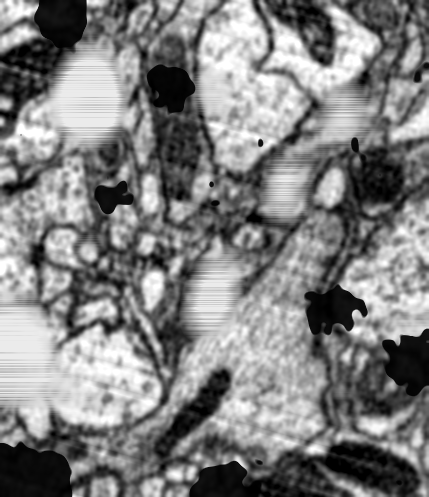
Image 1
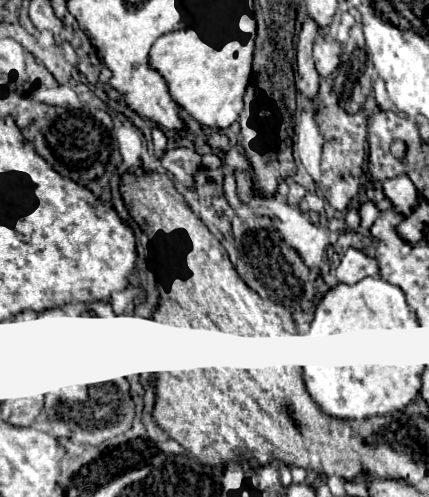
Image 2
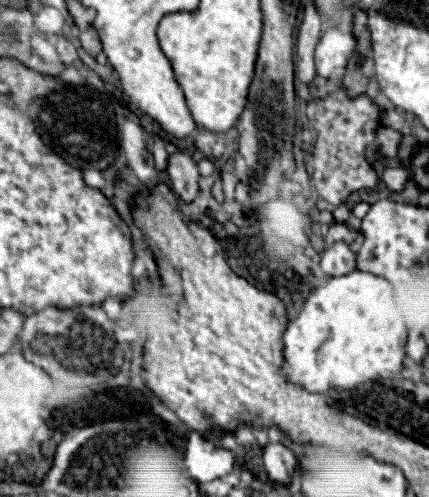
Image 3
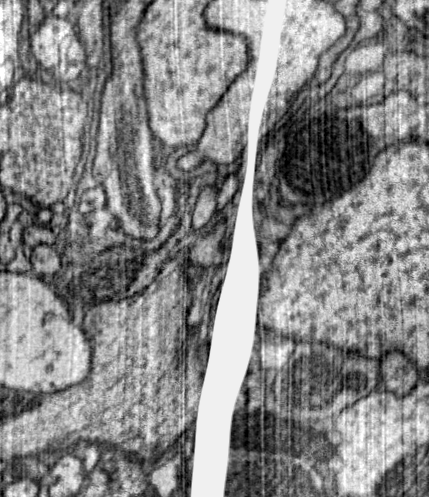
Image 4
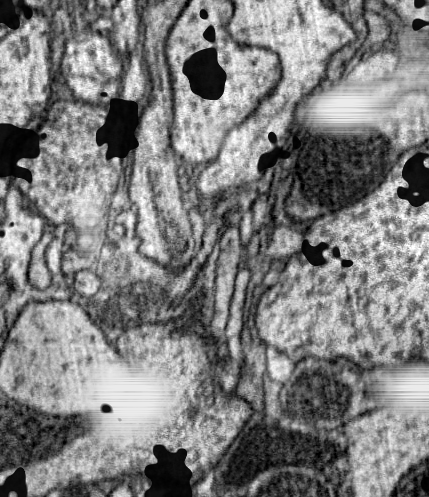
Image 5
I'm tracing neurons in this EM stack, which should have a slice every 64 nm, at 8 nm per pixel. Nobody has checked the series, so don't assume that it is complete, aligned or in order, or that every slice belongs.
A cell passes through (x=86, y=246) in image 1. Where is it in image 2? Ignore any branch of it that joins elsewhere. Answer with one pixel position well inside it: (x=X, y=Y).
(x=369, y=214)

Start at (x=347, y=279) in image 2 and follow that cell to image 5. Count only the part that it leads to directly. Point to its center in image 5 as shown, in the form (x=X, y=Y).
(x=86, y=284)

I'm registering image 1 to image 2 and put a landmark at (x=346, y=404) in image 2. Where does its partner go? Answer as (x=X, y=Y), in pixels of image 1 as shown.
(x=123, y=419)

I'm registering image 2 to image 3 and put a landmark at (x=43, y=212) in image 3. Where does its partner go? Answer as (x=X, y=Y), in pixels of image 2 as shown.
(x=51, y=229)

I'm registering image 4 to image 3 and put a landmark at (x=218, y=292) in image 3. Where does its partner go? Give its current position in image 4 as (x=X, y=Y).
(x=162, y=305)

